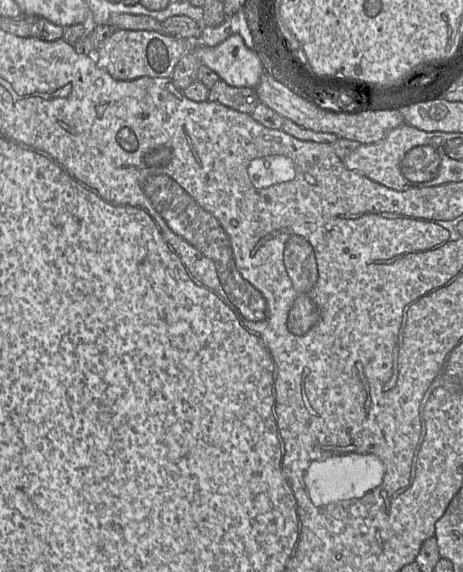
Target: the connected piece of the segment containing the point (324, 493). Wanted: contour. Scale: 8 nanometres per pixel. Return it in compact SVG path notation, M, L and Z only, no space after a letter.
M347 454L313 462L305 471L304 483L311 502L317 506L346 503L363 497L383 480L384 465L374 454Z

